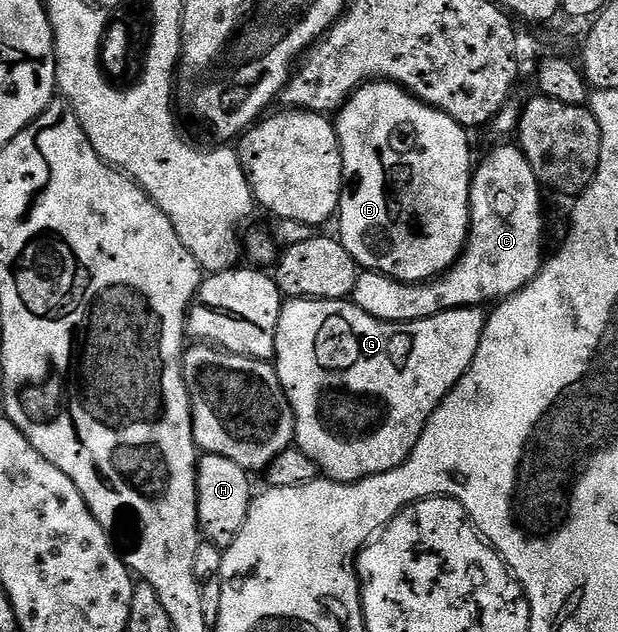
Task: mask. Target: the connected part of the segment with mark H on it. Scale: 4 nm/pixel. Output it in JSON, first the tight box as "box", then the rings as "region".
{"box":[197,452,255,550],"region":[[[210,452],[197,457],[197,523],[202,537],[224,550],[247,522],[249,507],[255,495],[250,473],[239,462]]]}

